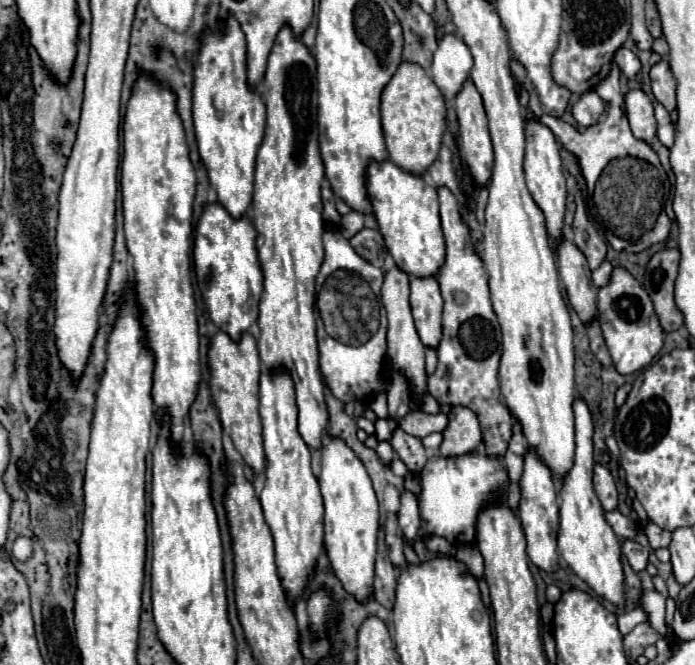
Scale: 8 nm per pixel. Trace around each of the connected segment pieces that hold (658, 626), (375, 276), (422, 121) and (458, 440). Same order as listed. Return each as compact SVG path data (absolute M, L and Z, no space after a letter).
M643 591L641 605L647 613L647 623L661 635L667 637L667 625L665 625L665 597L657 591Z
M327 229L323 233L323 245L325 245L325 261L321 265L321 271L317 275L317 283L319 287L323 285L323 281L327 279L327 275L331 275L331 271L337 269L349 269L359 273L371 287L371 291L375 291L375 295L379 295L381 283L383 283L383 271L373 267L371 263L367 263L365 259L361 259L353 247L349 245L349 241L335 229Z
M409 61L399 65L381 93L381 123L389 159L409 173L423 175L427 167L437 159L441 137L447 129L445 99L435 83L427 77L423 67Z
M453 407L449 425L443 431L441 455L455 457L473 451L483 441L477 415L469 407Z

